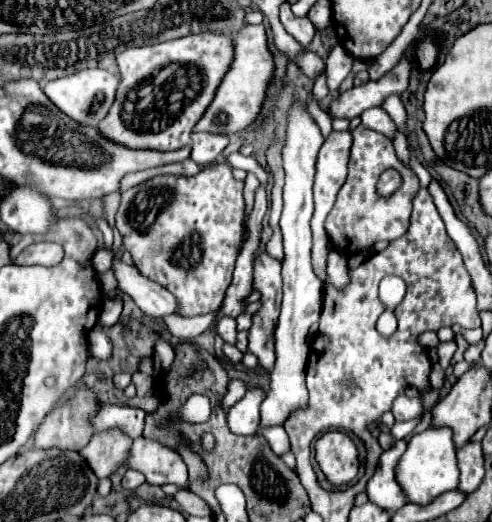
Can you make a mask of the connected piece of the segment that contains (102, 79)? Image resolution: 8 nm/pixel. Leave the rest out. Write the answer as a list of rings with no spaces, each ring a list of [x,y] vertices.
[[[102,68],[80,70],[72,76],[64,76],[64,78],[46,82],[42,86],[44,94],[52,100],[52,104],[56,104],[56,108],[60,108],[60,112],[64,112],[68,118],[76,120],[78,124],[88,124],[88,126],[98,126],[98,122],[108,114],[116,88],[118,88],[118,76],[110,74]]]

